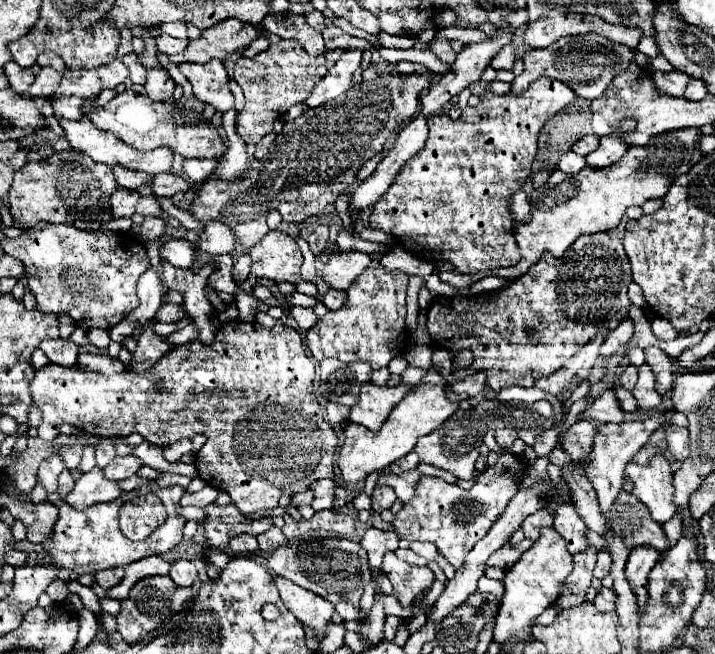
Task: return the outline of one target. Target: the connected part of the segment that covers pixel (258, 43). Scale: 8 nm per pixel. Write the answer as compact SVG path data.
M261 34L257 40L253 40L243 52L241 52L241 56L243 58L253 58L253 56L257 56L257 54L261 54L261 52L265 52L267 48L269 48L269 34Z

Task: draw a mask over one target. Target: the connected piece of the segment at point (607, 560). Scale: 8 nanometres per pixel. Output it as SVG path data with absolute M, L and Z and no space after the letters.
M599 552L597 554L597 564L595 564L595 570L593 570L593 576L597 576L599 580L605 578L609 574L609 568L611 568L611 556L609 552Z

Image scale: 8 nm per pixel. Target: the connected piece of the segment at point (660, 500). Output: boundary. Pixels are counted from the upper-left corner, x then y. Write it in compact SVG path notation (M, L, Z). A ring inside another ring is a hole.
M659 450L657 462L653 462L653 466L633 466L633 462L629 462L625 468L625 476L633 478L633 494L637 494L641 502L645 502L651 518L657 524L665 524L679 512L677 504L673 502L673 470L671 464L661 458Z

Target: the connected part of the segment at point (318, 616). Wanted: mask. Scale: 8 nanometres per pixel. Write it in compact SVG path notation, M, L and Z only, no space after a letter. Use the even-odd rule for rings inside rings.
M273 576L273 582L287 610L291 610L309 630L321 634L327 628L331 614L335 612L335 606L331 602L281 576Z

